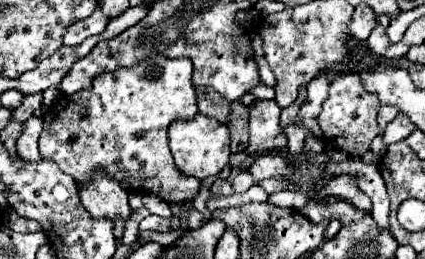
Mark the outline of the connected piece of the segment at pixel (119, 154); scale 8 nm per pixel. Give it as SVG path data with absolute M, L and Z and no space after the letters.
M149 57L135 63L129 69L117 69L113 73L97 75L91 85L73 95L61 95L43 113L43 131L39 137L39 151L45 159L59 165L63 173L69 173L77 183L85 183L95 167L103 167L111 177L115 177L129 193L157 195L169 205L181 201L193 201L199 193L201 181L187 177L175 165L169 149L167 129L175 119L193 119L197 115L197 97L191 83L193 63L191 59L169 59L169 57Z

